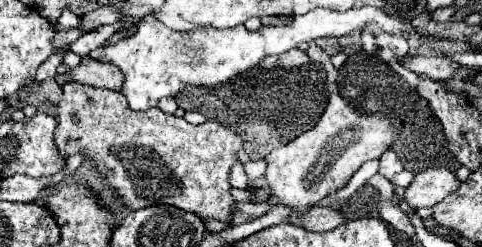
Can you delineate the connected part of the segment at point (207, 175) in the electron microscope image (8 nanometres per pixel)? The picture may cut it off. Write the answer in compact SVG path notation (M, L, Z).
M67 82L57 102L57 128L53 132L59 156L69 158L83 154L91 162L91 168L105 176L105 184L119 196L119 202L129 210L141 210L155 204L171 204L185 212L193 212L199 218L217 218L229 222L233 196L229 194L229 166L235 164L235 152L241 150L241 138L219 122L205 122L199 126L187 124L183 118L165 114L159 108L147 112L133 112L127 98L121 92L93 88L79 82Z

